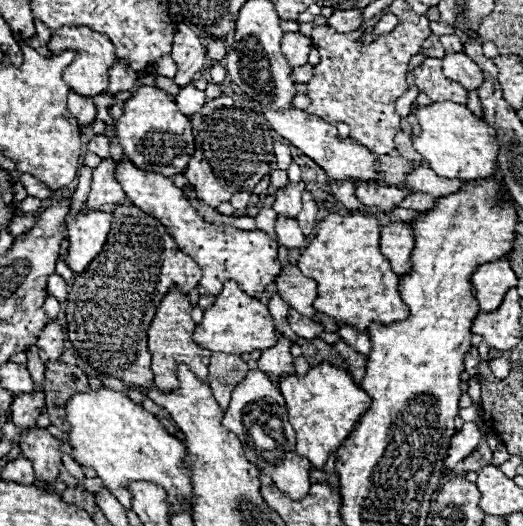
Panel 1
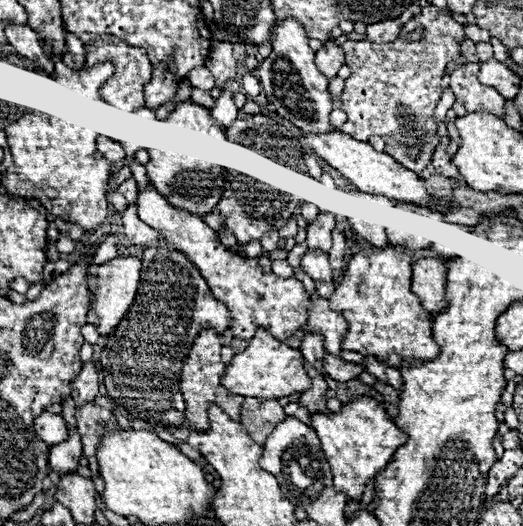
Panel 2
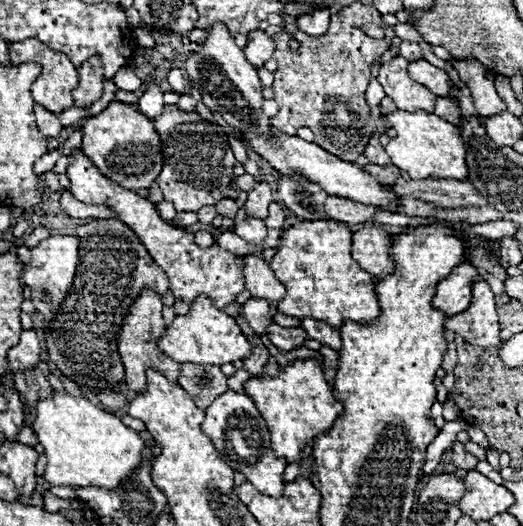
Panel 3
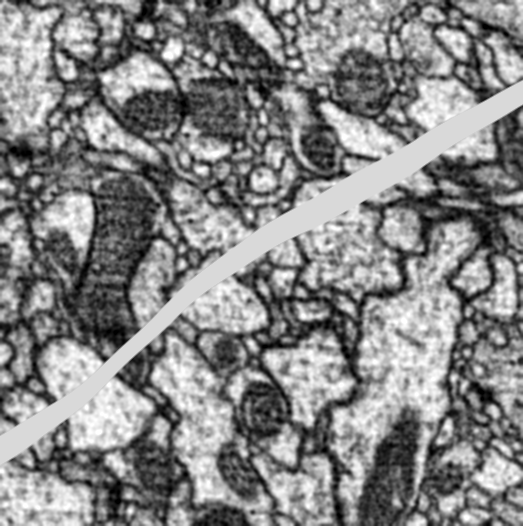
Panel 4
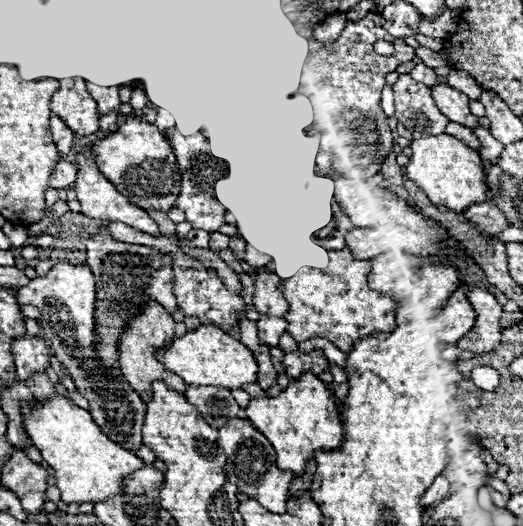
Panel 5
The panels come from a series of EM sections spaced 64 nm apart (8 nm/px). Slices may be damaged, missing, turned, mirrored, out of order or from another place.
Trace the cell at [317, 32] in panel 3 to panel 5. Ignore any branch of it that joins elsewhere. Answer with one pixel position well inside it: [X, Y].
[326, 33]

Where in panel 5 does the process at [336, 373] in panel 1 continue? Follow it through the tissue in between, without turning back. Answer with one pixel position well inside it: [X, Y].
[305, 419]

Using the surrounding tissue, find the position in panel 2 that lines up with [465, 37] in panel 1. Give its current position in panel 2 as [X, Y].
[498, 41]

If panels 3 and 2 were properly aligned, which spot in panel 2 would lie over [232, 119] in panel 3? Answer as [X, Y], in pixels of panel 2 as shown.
[303, 127]

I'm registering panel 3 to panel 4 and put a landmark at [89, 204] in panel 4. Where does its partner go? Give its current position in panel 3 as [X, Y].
[73, 252]

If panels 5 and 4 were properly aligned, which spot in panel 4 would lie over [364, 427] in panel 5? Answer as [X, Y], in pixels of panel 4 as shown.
[373, 375]

